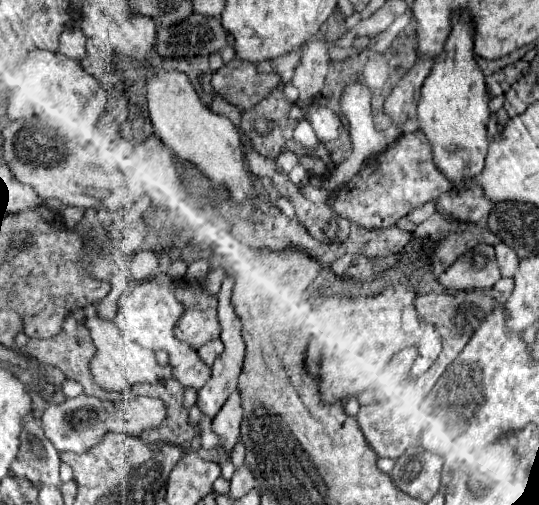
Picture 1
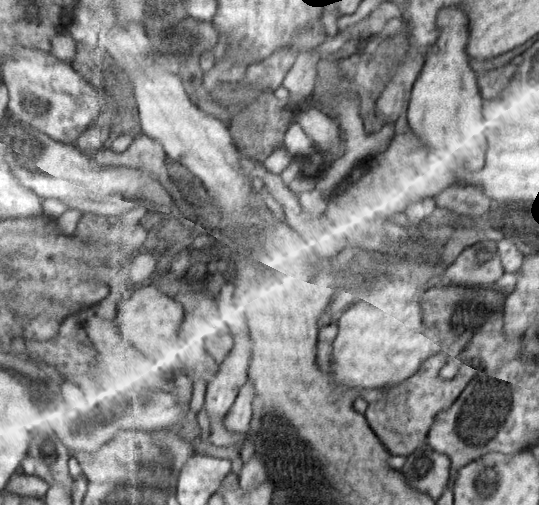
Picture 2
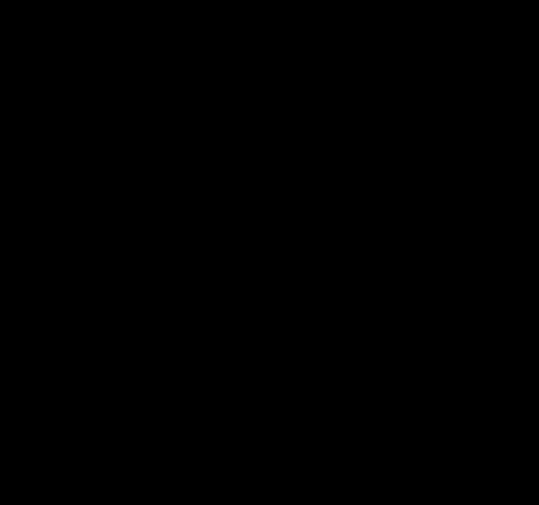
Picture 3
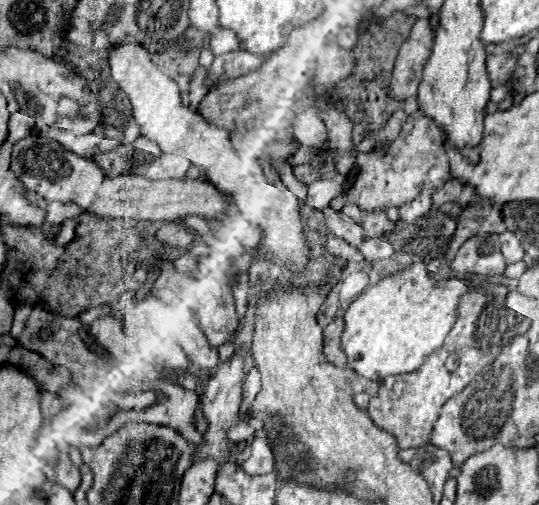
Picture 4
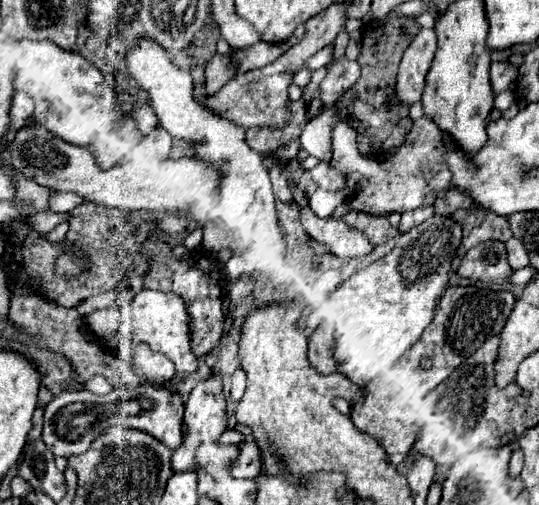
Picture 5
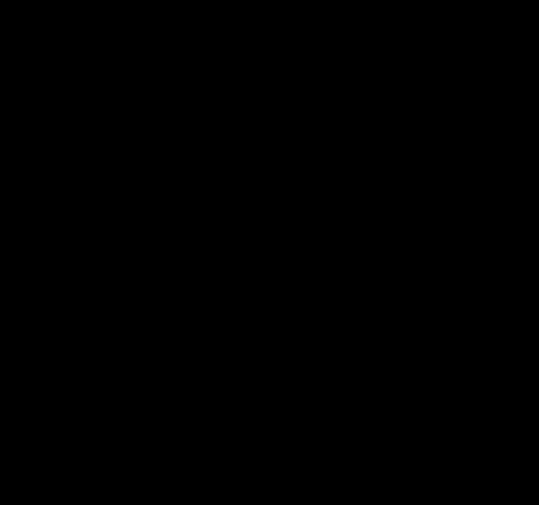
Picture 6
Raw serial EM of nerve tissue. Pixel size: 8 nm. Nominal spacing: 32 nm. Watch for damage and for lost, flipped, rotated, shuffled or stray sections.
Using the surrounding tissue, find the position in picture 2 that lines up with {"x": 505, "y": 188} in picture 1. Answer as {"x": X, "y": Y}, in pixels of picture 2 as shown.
{"x": 506, "y": 185}

